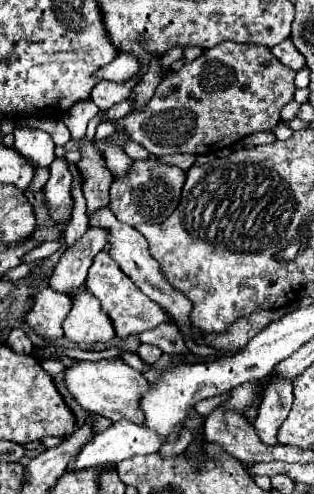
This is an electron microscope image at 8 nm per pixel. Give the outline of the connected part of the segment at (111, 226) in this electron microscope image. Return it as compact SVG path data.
M106 207L106 209L98 209L98 211L90 213L88 217L90 217L90 227L102 227L102 229L106 229L106 233L108 233L108 243L110 243L110 253L108 253L108 255L120 265L120 269L134 281L134 285L136 285L146 297L150 297L150 299L156 301L164 311L168 311L172 319L178 319L184 337L186 337L186 339L192 339L192 335L190 335L190 331L188 331L188 327L190 327L188 315L190 315L190 311L192 311L192 303L190 303L190 299L186 299L182 293L178 293L172 285L166 283L166 279L164 279L164 275L162 275L162 271L160 271L158 261L154 261L154 257L148 253L148 243L144 241L144 237L142 237L134 227L120 223L108 207Z

